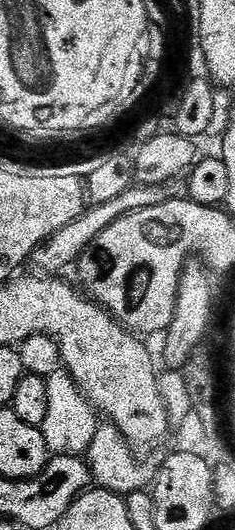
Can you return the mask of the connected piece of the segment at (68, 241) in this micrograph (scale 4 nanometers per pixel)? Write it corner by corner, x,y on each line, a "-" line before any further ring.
186,176
173,178
171,181
163,182
161,185
143,186
135,183
123,193
119,193
114,200
105,201
101,205
87,207
86,211
76,218
69,225
63,225
59,233
47,237
45,243
40,243
31,256
31,263
38,272
56,276
58,273
65,271
74,266
86,250
96,242
99,233
107,229
108,225
114,224
115,221
127,213
137,212
139,209
150,208
153,205
161,205
166,201
185,200
189,198
189,181

